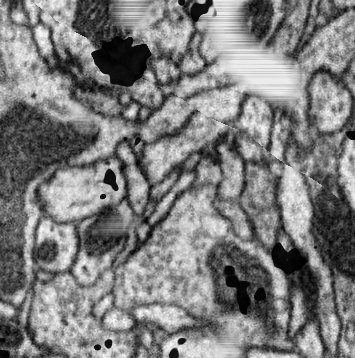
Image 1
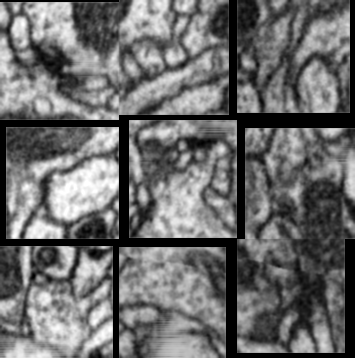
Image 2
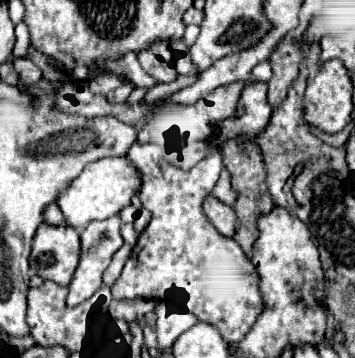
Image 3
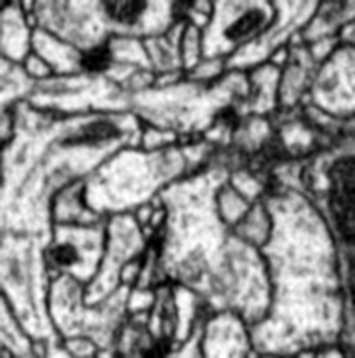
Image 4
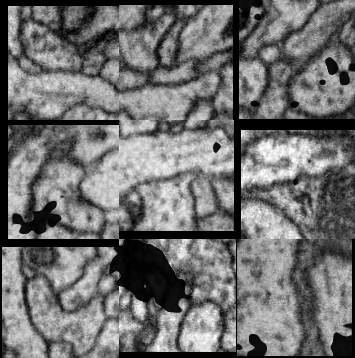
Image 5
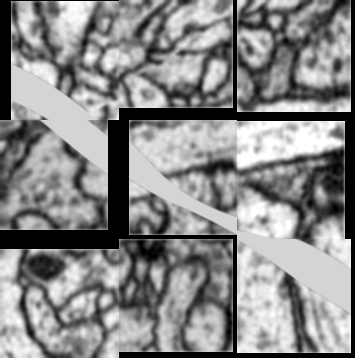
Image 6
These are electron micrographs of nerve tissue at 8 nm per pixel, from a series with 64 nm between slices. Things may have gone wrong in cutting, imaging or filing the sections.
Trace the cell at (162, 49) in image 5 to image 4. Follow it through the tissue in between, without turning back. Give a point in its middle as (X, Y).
(191, 42)

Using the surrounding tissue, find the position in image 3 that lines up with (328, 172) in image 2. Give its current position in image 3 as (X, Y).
(331, 168)

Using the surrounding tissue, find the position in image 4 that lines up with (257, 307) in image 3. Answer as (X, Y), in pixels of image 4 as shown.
(276, 298)

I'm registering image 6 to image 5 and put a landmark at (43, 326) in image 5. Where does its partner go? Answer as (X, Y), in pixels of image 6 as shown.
(43, 340)

